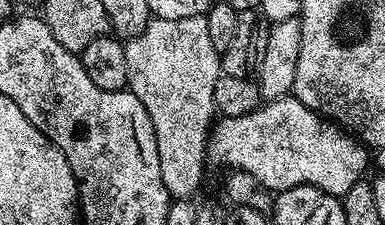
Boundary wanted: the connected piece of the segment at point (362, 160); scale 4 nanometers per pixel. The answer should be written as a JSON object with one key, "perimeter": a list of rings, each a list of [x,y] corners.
{"perimeter":[[[289,94],[264,102],[241,117],[220,118],[207,137],[207,163],[220,163],[226,169],[249,173],[261,186],[275,193],[308,183],[319,188],[324,195],[341,197],[366,176],[363,174],[367,171],[367,163],[369,167],[369,151],[354,135],[330,119],[320,118],[294,94]]]}

